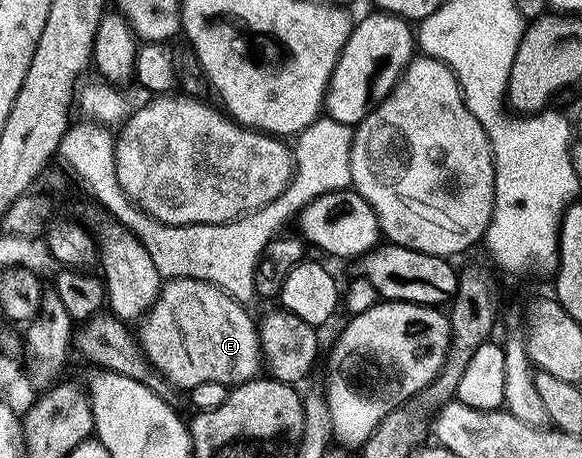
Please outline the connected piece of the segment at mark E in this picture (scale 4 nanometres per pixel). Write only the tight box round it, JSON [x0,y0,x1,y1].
[139,278,263,392]

